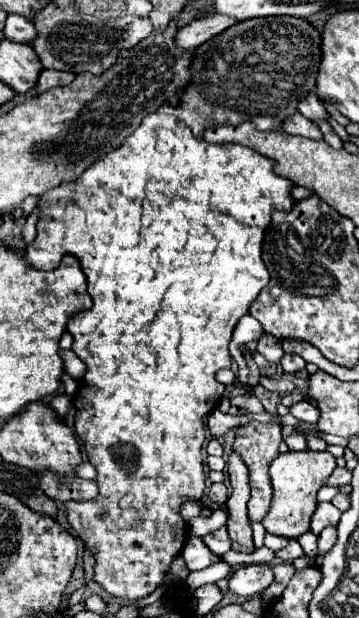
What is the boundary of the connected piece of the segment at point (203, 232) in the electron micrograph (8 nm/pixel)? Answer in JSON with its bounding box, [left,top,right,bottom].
[25,16,323,602]

